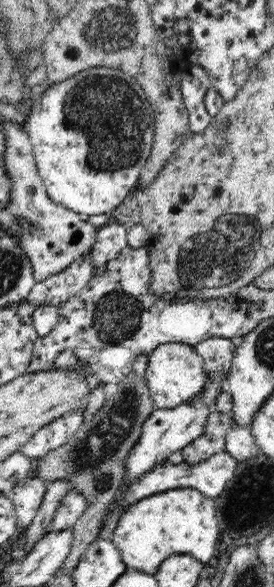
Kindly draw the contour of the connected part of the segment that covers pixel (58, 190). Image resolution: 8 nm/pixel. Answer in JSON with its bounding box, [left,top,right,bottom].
[24,68,155,217]

